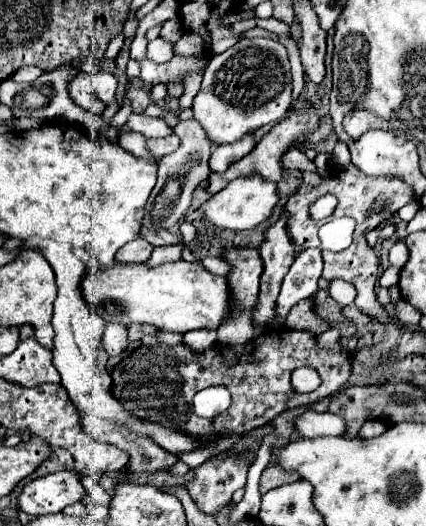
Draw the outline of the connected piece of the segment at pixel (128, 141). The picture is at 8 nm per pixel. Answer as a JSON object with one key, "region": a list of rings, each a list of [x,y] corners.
{"region":[[[136,133],[120,135],[120,147],[130,151],[136,157],[144,157],[144,159],[148,159],[152,163],[158,163],[158,159],[154,159],[154,157],[150,157],[150,153],[146,153],[146,139],[142,135],[136,135]]]}

